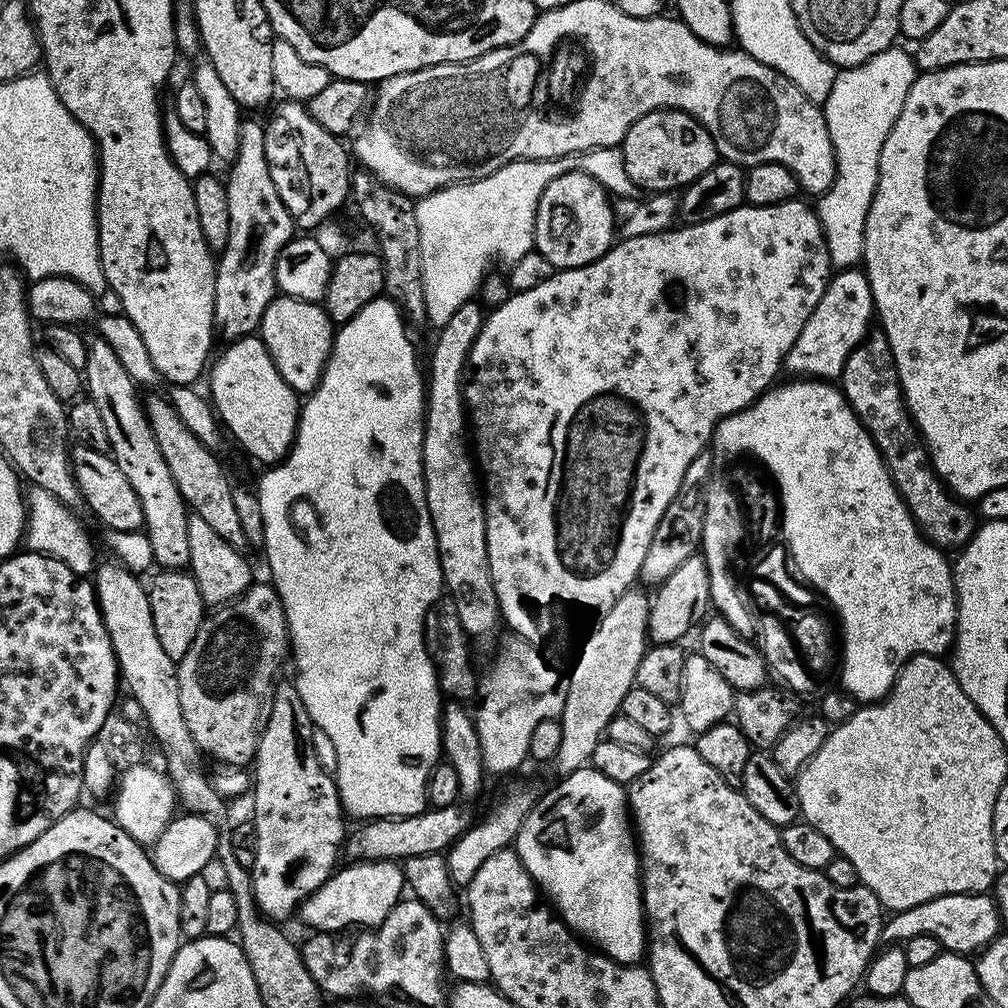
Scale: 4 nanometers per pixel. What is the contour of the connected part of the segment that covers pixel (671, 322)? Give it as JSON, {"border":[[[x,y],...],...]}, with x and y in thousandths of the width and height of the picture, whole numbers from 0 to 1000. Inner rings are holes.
{"border":[[[787,196],[761,206],[735,204],[691,222],[616,237],[608,241],[597,256],[581,264],[549,269],[549,274],[534,279],[529,286],[520,286],[509,294],[507,291],[499,301],[483,311],[464,352],[466,368],[460,382],[460,399],[466,418],[466,433],[470,438],[470,456],[478,473],[486,573],[490,577],[490,589],[494,593],[499,618],[505,619],[515,634],[540,641],[543,635],[560,635],[570,627],[578,628],[588,616],[603,607],[605,601],[609,601],[614,591],[630,580],[627,578],[632,578],[649,526],[653,518],[657,518],[661,502],[669,498],[681,462],[703,443],[706,430],[714,418],[735,409],[767,384],[769,373],[778,365],[781,349],[788,343],[804,312],[808,311],[826,270],[825,253],[821,251],[817,226],[809,205],[805,201],[797,202],[794,196]],[[524,310],[553,310],[556,313],[524,313]],[[563,313],[576,313],[579,318],[567,321]],[[487,389],[493,403],[504,408],[496,417],[500,429],[484,429],[484,392]]]}

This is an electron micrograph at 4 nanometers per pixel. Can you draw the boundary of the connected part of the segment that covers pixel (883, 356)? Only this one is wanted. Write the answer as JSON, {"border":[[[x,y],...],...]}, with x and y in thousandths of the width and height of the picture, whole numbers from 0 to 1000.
{"border":[[[862,328],[861,334],[841,352],[831,374],[831,384],[849,414],[857,421],[857,426],[864,431],[873,453],[881,461],[881,469],[891,490],[897,495],[897,501],[903,506],[918,536],[934,546],[955,544],[968,529],[969,513],[966,508],[964,513],[960,505],[963,503],[945,492],[935,473],[925,465],[923,449],[897,402],[897,390],[893,388],[887,351],[876,328]]]}

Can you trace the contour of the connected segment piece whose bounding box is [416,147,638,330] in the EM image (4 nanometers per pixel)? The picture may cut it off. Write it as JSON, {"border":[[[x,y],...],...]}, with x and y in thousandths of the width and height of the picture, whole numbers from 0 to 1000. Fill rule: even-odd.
{"border":[[[614,146],[610,147],[586,147],[584,151],[576,151],[570,155],[555,155],[553,159],[511,159],[502,165],[498,165],[494,169],[490,169],[490,173],[479,175],[473,179],[461,179],[459,183],[446,183],[442,187],[436,187],[433,190],[428,190],[426,194],[418,194],[413,198],[413,211],[415,212],[415,236],[419,244],[419,276],[421,277],[421,299],[423,300],[423,312],[425,313],[424,320],[430,321],[430,326],[437,326],[442,319],[446,319],[446,315],[450,313],[450,308],[454,308],[454,304],[465,301],[469,297],[468,294],[477,289],[478,283],[485,273],[488,258],[516,258],[524,249],[529,249],[530,235],[532,232],[532,205],[538,196],[538,192],[542,188],[542,185],[546,185],[546,181],[550,181],[550,177],[554,177],[563,171],[580,171],[585,173],[595,183],[603,188],[608,195],[611,194],[627,194],[632,193],[633,188],[631,184],[625,181],[625,177],[621,173],[621,161],[619,160],[619,152]]]}

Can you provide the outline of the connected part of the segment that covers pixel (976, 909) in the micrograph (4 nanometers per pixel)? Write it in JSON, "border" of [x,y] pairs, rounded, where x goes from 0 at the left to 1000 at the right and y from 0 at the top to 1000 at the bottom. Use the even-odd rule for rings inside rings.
{"border":[[[955,885],[935,887],[931,891],[923,891],[923,895],[903,899],[894,905],[885,905],[878,912],[873,931],[878,938],[895,938],[903,931],[911,931],[911,927],[923,927],[925,931],[931,931],[936,943],[968,946],[988,932],[993,924],[992,920],[992,902],[988,900],[987,892],[983,888]]]}

